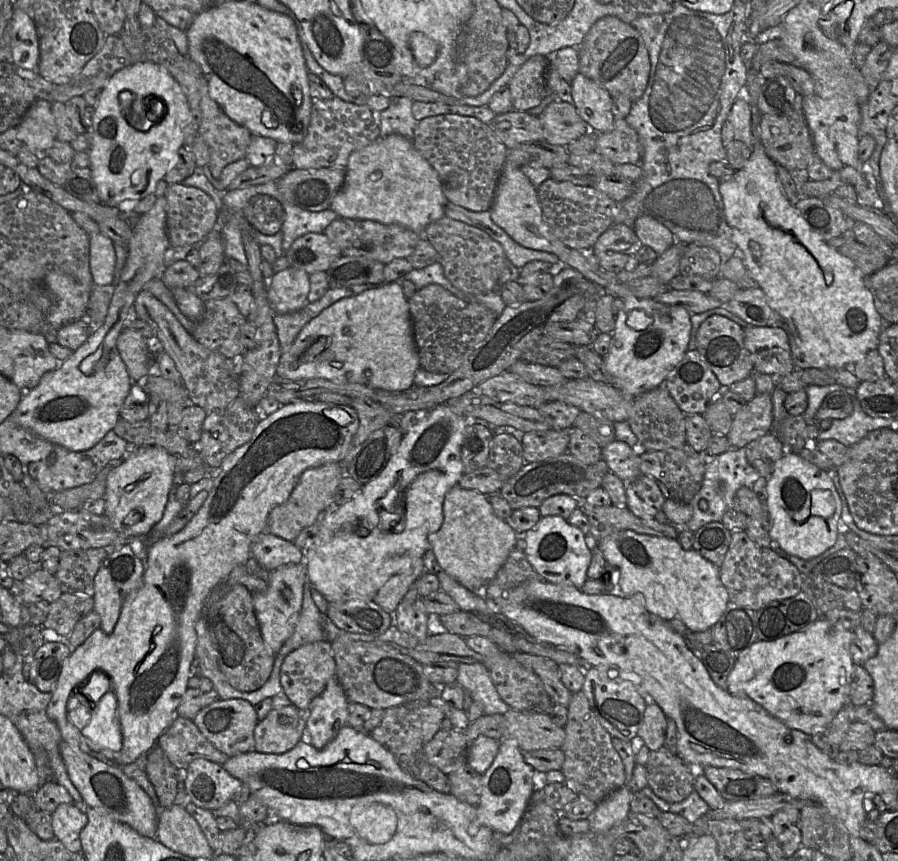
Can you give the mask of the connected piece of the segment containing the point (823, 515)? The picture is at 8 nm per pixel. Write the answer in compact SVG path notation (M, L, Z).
M786 452L773 466L767 481L765 504L769 516L769 535L787 554L803 560L822 555L831 548L840 532L841 499L827 471L804 460L798 453Z

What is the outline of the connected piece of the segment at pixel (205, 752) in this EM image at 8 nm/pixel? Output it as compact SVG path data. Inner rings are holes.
M177 715L171 725L159 737L160 746L172 764L187 769L198 758L207 759L223 765L228 759L200 731L193 720Z

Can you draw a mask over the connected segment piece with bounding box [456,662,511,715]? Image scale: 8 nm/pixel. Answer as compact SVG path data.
M483 663L459 664L456 680L482 705L484 715L504 715L511 708L501 699Z

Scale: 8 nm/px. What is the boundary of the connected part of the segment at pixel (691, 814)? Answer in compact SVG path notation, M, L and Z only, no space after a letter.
M649 787L643 788L639 792L650 798L662 813L679 814L690 823L705 827L705 821L699 821L699 819L707 816L710 807L696 790L693 790L685 800L676 803L669 803L659 798Z

